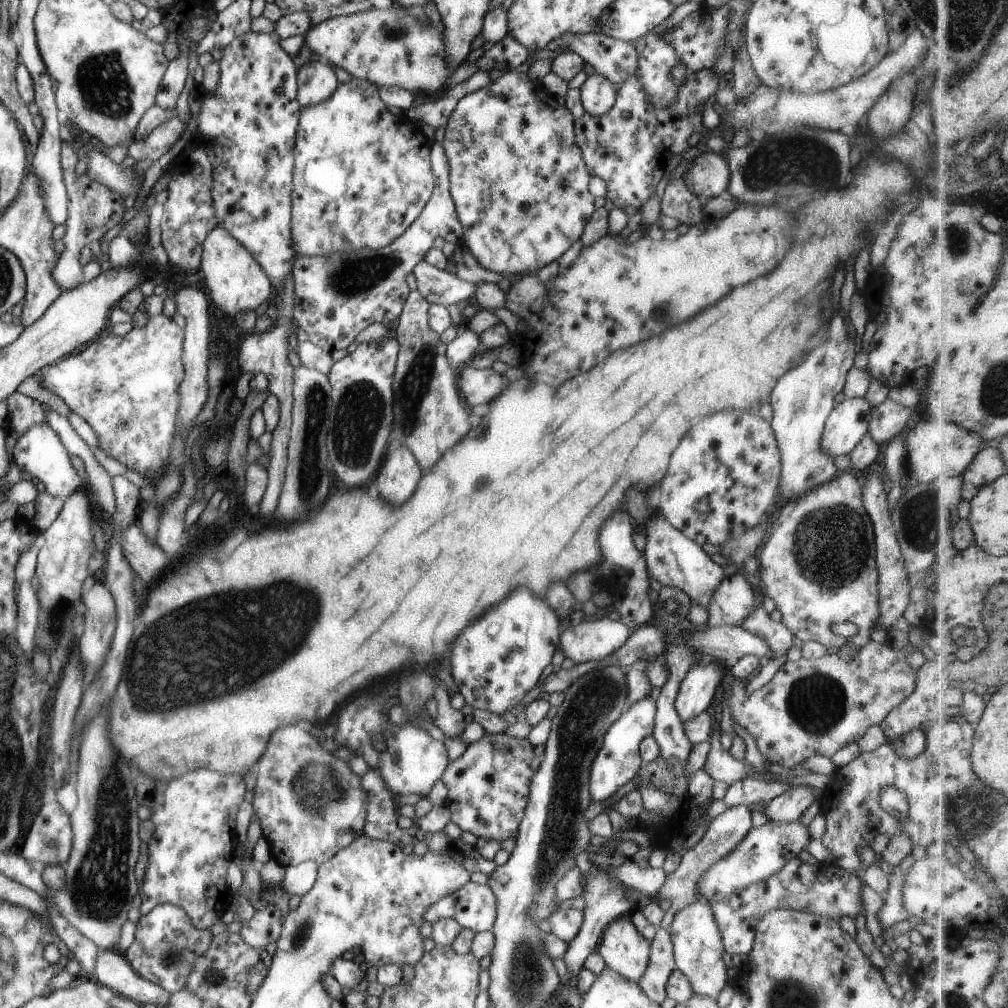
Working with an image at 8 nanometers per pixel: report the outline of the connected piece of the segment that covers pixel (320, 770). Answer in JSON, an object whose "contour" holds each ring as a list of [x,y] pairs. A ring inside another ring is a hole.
{"contour":[[[284,726],[272,734],[266,752],[256,762],[257,783],[254,788],[253,810],[260,819],[263,836],[269,843],[271,858],[283,867],[307,860],[318,864],[332,858],[339,850],[352,844],[363,834],[368,796],[362,790],[362,769],[356,762],[339,760],[324,750],[320,742],[298,726]]]}

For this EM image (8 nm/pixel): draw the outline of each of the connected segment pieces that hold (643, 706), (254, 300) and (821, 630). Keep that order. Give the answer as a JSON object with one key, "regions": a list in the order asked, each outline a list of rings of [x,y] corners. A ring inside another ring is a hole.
{"regions":[[[[656,692],[646,694],[638,702],[629,705],[628,710],[616,720],[604,736],[604,741],[598,754],[592,760],[590,766],[590,778],[588,778],[588,792],[592,801],[608,800],[617,790],[620,790],[626,782],[639,773],[642,766],[640,744],[642,740],[652,735],[655,726],[657,712]]],[[[216,225],[204,240],[201,268],[204,282],[212,303],[221,312],[234,318],[238,312],[254,311],[260,304],[266,304],[272,296],[271,284],[260,264],[248,254],[240,242],[236,242],[222,226]]],[[[851,470],[839,472],[832,480],[818,485],[808,494],[805,494],[806,496],[802,495],[796,502],[790,504],[785,513],[781,516],[781,519],[777,522],[774,530],[771,531],[767,540],[764,542],[758,557],[758,567],[753,569],[758,570],[758,572],[762,570],[762,582],[764,582],[764,588],[766,588],[766,594],[763,594],[763,596],[770,596],[770,599],[774,600],[776,609],[782,614],[782,624],[792,632],[792,635],[799,644],[808,641],[816,641],[827,646],[829,650],[831,650],[831,648],[837,648],[839,650],[845,644],[852,644],[854,648],[859,649],[864,646],[868,640],[871,640],[871,633],[878,627],[877,621],[880,615],[880,608],[878,608],[879,573],[876,561],[875,526],[873,525],[868,511],[864,508],[862,500],[863,486],[860,485],[860,482],[860,480],[854,477]],[[842,622],[852,622],[852,624],[855,624],[858,627],[857,634],[850,638],[834,635],[830,628],[832,628],[832,625],[842,624]]]]}

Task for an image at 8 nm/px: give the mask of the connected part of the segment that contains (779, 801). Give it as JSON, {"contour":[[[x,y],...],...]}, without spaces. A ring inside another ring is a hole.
{"contour":[[[792,785],[784,794],[765,804],[764,814],[772,822],[795,823],[816,799],[811,785]]]}

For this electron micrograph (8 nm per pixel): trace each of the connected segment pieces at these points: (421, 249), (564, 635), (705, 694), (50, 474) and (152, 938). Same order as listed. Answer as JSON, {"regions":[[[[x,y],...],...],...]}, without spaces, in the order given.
{"regions":[[[[440,142],[431,145],[430,162],[434,188],[420,216],[388,246],[360,248],[349,252],[332,252],[329,256],[300,256],[294,261],[293,280],[294,308],[292,320],[302,328],[310,342],[332,353],[346,348],[356,336],[370,324],[381,322],[389,326],[398,318],[408,298],[410,289],[406,276],[426,252],[434,247],[434,240],[442,236],[445,242],[459,246],[462,224],[450,196],[448,157]]],[[[605,613],[596,618],[577,618],[570,628],[561,632],[559,648],[578,664],[598,662],[620,648],[631,632],[630,626],[621,620],[610,620]]],[[[697,661],[694,666],[688,670],[686,678],[684,678],[680,684],[678,695],[676,696],[674,702],[675,710],[683,723],[688,723],[689,720],[696,718],[698,714],[707,709],[709,703],[713,699],[714,694],[717,692],[719,682],[723,680],[723,676],[727,668],[725,666],[725,669],[722,670],[720,665],[721,664],[718,661],[709,664],[704,664]]],[[[47,422],[30,426],[22,436],[19,436],[16,444],[14,444],[14,451],[13,462],[16,466],[26,470],[32,477],[38,478],[42,482],[40,489],[46,492],[48,496],[66,500],[74,494],[74,490],[78,490],[78,487],[81,486],[80,476],[72,466],[64,444]]],[[[162,903],[139,918],[135,937],[124,956],[140,976],[165,988],[171,994],[186,986],[194,961],[206,952],[212,936],[208,929],[196,928],[184,909]]]]}

